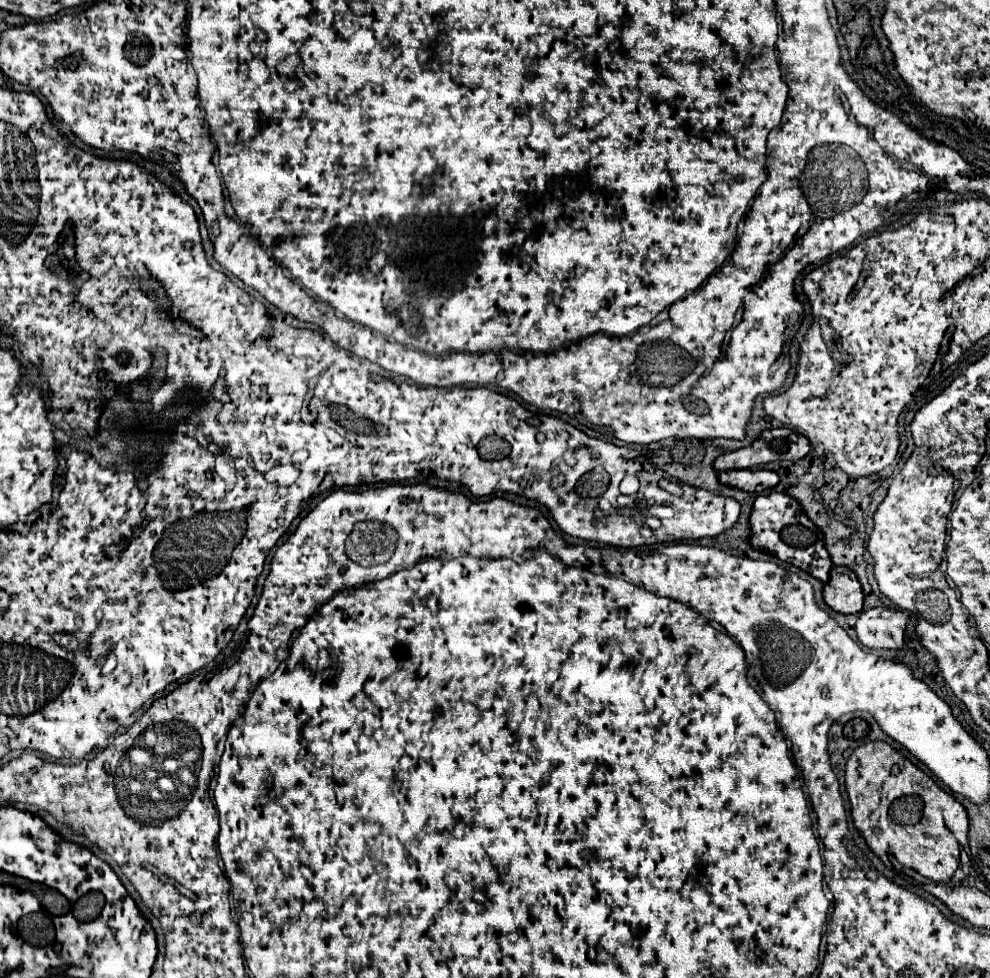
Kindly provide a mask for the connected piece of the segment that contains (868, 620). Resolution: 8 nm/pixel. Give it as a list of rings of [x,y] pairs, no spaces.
[[[886,608],[862,610],[856,620],[856,636],[866,648],[902,648],[908,612],[892,610],[890,618],[882,618]]]

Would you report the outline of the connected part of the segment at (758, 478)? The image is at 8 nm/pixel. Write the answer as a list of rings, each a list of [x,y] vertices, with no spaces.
[[[728,470],[728,472],[718,472],[718,480],[722,484],[734,486],[746,492],[770,490],[772,486],[778,484],[778,476],[770,470]]]

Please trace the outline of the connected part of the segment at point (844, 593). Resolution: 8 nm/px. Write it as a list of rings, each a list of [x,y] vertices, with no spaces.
[[[834,566],[830,570],[830,580],[828,584],[824,584],[822,598],[832,610],[842,614],[856,614],[864,604],[862,586],[856,574],[842,566]]]

